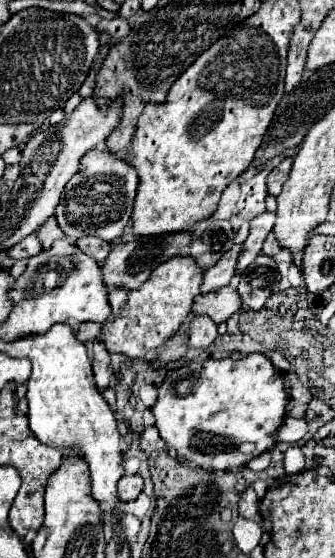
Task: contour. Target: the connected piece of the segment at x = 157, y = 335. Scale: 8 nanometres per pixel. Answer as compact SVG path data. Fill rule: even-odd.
M175 256L155 272L151 272L149 280L137 290L113 288L109 292L111 302L111 318L107 322L83 322L77 330L77 338L81 342L89 342L99 338L109 352L119 352L129 358L141 358L149 350L155 350L165 340L169 340L189 318L195 296L199 294L199 286L203 282L203 268L191 256Z

